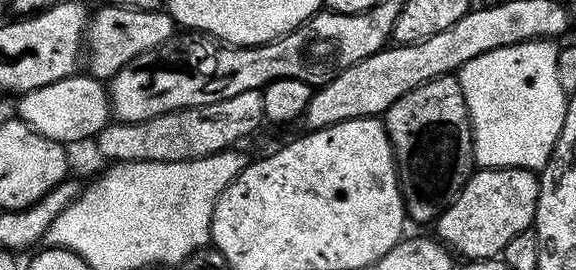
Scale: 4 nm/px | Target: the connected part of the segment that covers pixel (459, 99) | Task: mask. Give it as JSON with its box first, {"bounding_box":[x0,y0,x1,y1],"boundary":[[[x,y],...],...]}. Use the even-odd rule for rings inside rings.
{"bounding_box":[384,75,476,224],"boundary":[[[457,75],[437,76],[434,80],[408,90],[408,94],[396,98],[396,102],[388,106],[384,113],[384,123],[390,145],[394,148],[394,162],[398,166],[398,183],[402,189],[402,202],[406,206],[407,217],[418,224],[437,221],[441,212],[454,203],[460,190],[476,171],[470,111]]]}

